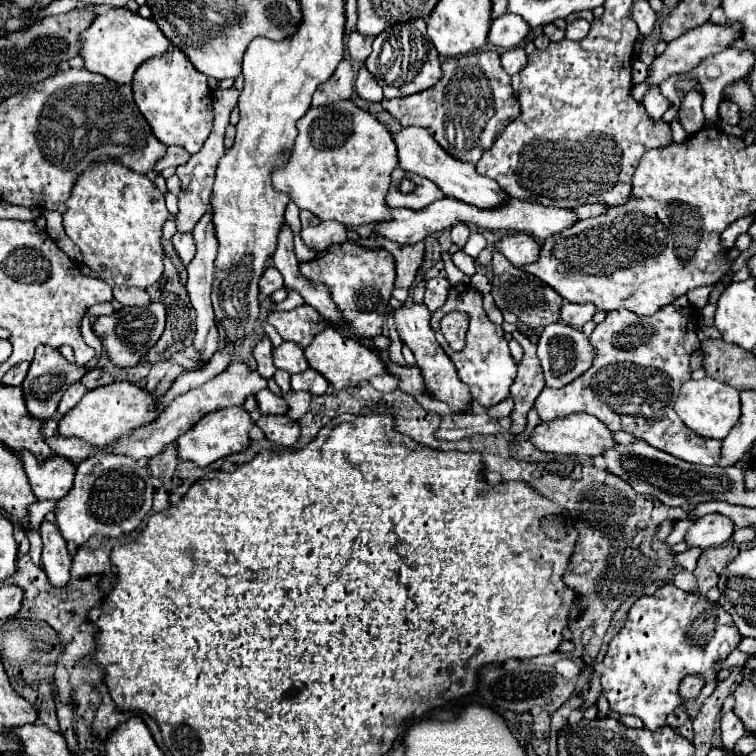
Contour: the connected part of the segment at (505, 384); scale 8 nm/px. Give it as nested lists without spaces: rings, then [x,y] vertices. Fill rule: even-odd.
[[[455,285],[455,287],[451,287],[449,297],[447,297],[447,303],[441,309],[437,309],[437,313],[433,313],[431,327],[437,333],[439,345],[445,349],[445,353],[449,355],[449,359],[453,361],[453,365],[457,367],[459,379],[465,385],[469,385],[469,391],[471,391],[471,399],[473,401],[477,401],[483,407],[493,407],[499,401],[503,401],[503,399],[509,397],[509,387],[515,381],[517,363],[513,361],[513,357],[509,353],[509,345],[507,345],[507,339],[505,339],[503,329],[499,325],[493,325],[487,319],[487,313],[483,309],[483,297],[481,297],[481,293],[475,287],[471,287],[471,285]],[[449,311],[465,311],[469,315],[469,319],[471,319],[469,331],[467,331],[467,345],[465,345],[465,349],[461,353],[453,351],[447,345],[443,333],[439,331],[439,323],[441,323],[441,319]]]

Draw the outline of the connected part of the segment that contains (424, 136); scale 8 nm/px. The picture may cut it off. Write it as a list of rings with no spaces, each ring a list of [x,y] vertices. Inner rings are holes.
[[[421,127],[399,129],[395,133],[395,143],[399,147],[401,169],[411,171],[415,175],[421,175],[421,177],[433,181],[445,193],[445,197],[463,201],[463,203],[473,205],[477,209],[495,209],[495,207],[501,207],[505,203],[505,199],[509,199],[507,193],[503,195],[497,181],[479,175],[475,171],[473,163],[463,163],[463,161],[453,159],[451,155],[447,155],[445,149],[427,133],[427,129],[421,129]]]

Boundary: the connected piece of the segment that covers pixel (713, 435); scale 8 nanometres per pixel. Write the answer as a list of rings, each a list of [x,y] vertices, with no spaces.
[[[705,377],[701,381],[687,381],[681,385],[681,391],[675,399],[673,405],[675,413],[681,417],[681,421],[699,437],[709,437],[709,439],[725,439],[733,425],[741,417],[741,401],[739,401],[739,391],[715,381],[711,377]]]

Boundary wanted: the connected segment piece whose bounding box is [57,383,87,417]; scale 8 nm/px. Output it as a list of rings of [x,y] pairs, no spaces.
[[[73,383],[73,385],[65,391],[65,395],[61,397],[59,407],[57,407],[57,415],[63,417],[67,411],[71,411],[71,409],[81,401],[81,397],[85,395],[85,391],[87,391],[87,389],[85,389],[81,383]]]

